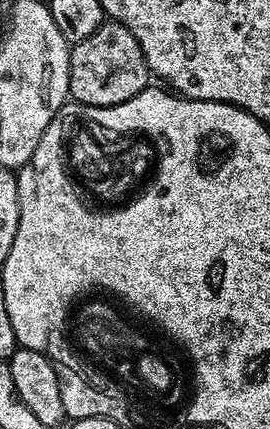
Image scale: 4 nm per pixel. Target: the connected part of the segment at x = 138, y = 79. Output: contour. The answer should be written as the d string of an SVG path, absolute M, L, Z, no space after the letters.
M106 20L87 40L72 43L69 51L69 97L85 108L114 106L131 100L140 90L150 85L149 65L145 63L139 40L123 28L123 24Z

